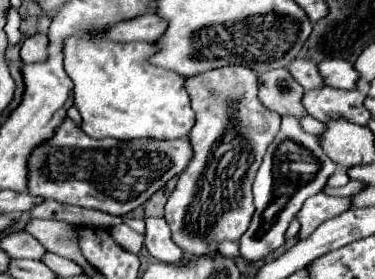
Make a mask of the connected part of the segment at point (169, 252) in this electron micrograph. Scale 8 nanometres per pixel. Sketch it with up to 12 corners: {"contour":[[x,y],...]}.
{"contour":[[148,217],[146,249],[162,263],[180,263],[166,219]]}

